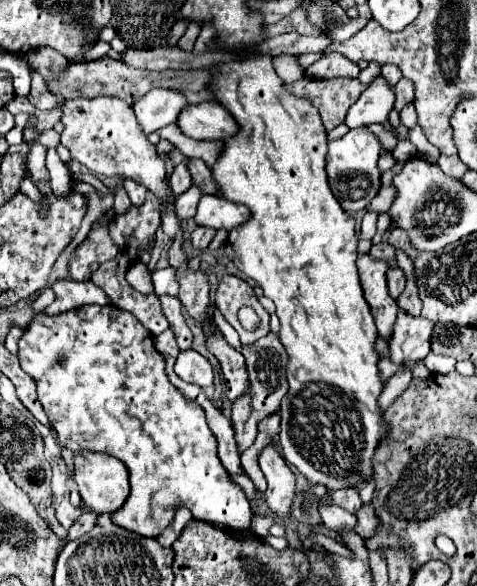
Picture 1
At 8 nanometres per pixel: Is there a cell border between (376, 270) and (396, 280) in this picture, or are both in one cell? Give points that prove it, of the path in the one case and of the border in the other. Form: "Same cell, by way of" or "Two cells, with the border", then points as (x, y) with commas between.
Two cells, with the border (389, 268), (388, 272), (386, 273), (388, 291), (390, 297), (396, 300)

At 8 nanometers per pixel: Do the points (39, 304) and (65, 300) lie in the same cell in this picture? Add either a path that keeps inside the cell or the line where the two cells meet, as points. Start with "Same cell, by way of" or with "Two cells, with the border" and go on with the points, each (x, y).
Two cells, with the border (44, 312), (44, 309), (46, 309), (48, 305), (51, 305), (56, 298), (56, 294), (54, 293), (54, 290), (51, 288)

